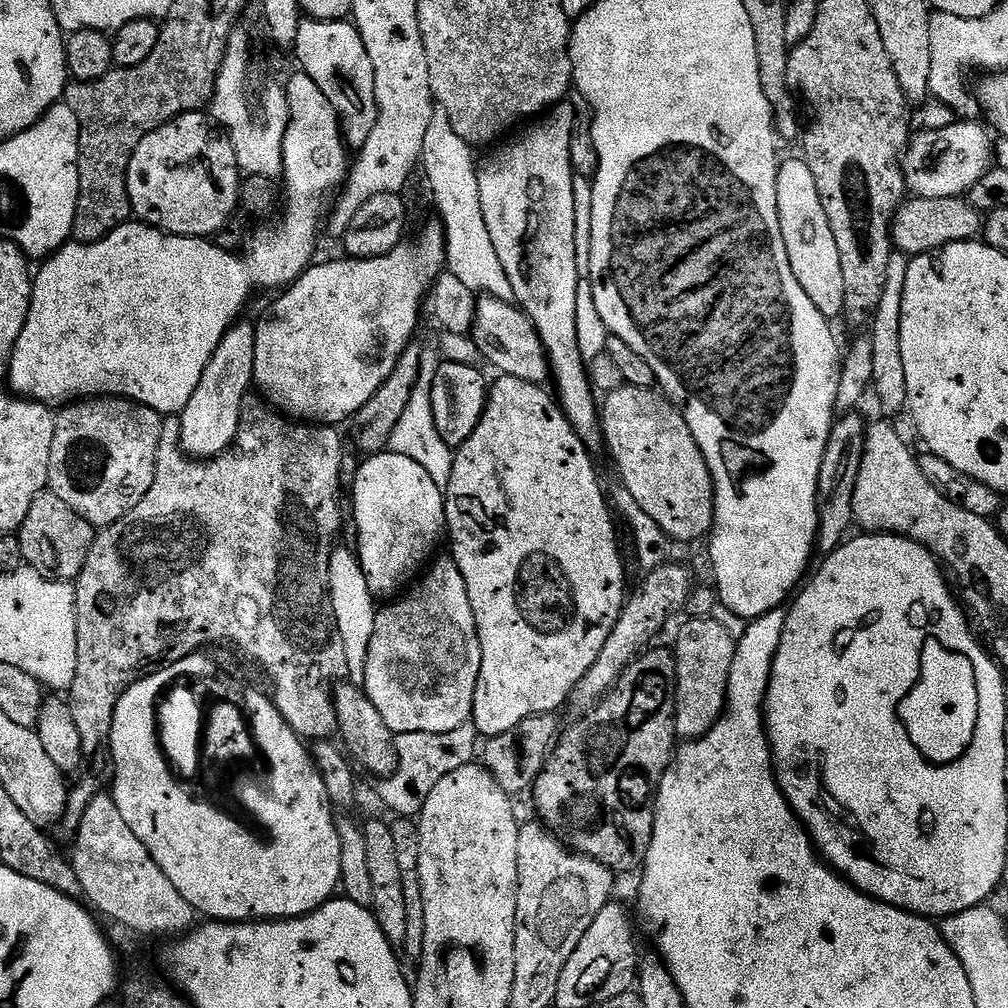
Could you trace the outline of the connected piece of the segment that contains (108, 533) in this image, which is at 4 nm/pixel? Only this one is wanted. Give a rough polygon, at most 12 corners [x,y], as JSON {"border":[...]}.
{"border":[[244,399],[74,581],[70,703],[109,759],[128,688],[207,644],[332,740],[344,444]]}

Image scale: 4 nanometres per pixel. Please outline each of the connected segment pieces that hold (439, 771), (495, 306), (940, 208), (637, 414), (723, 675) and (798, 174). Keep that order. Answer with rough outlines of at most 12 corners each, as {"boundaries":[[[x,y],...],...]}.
{"boundaries":[[[398,734],[383,804],[419,817],[448,774],[473,763],[477,735]],[[485,299],[470,336],[497,373],[541,386],[548,355],[519,307]],[[912,198],[892,224],[905,257],[977,239],[967,199]],[[604,396],[619,483],[688,544],[712,531],[706,458],[672,401]],[[711,618],[676,636],[676,734],[695,742],[728,707],[738,640]],[[802,158],[778,170],[790,270],[828,321],[845,315],[834,230]]]}

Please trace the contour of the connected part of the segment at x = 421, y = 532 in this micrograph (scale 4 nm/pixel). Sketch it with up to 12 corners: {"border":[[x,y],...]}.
{"border":[[414,458],[365,460],[352,492],[372,595],[403,593],[446,536]]}

